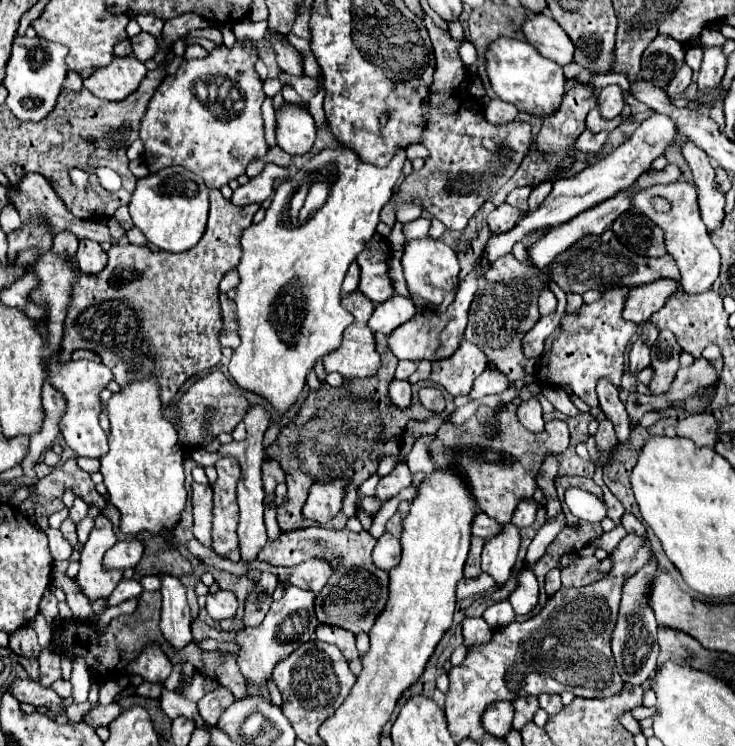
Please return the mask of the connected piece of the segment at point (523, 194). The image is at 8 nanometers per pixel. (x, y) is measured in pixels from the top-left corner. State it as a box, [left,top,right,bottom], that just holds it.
[507,186,531,212]

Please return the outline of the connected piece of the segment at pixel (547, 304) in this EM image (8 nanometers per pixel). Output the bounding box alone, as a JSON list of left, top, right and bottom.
[538,289,557,316]

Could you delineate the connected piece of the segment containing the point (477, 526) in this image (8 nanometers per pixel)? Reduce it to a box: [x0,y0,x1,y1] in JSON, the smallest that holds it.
[473,512,501,540]

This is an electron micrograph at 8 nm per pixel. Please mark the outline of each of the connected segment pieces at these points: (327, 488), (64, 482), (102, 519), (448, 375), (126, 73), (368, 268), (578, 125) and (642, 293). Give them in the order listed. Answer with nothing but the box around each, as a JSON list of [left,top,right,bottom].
[[303,480,345,524],[35,458,109,510],[77,514,123,600],[431,340,487,396],[83,54,147,100],[357,232,393,304],[535,84,595,156],[623,278,679,324]]

